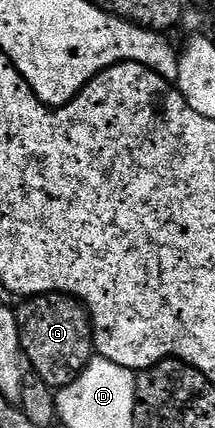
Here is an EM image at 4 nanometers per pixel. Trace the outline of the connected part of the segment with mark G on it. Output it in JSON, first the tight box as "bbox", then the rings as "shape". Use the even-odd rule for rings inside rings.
{"bbox":[16,293,95,389],"shape":[[[56,293],[34,295],[22,303],[25,304],[16,308],[16,314],[24,362],[48,387],[60,389],[71,385],[95,355],[89,312],[77,299]]]}

